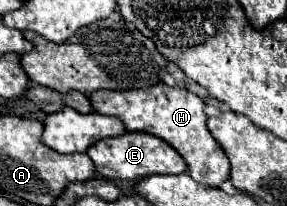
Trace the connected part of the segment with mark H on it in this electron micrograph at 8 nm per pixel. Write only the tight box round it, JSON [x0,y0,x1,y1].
[90,83,230,189]

